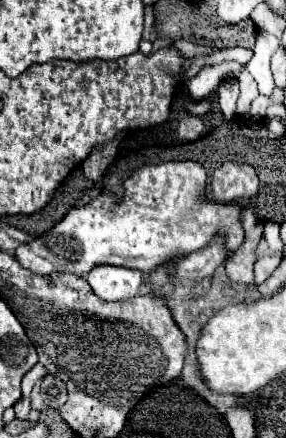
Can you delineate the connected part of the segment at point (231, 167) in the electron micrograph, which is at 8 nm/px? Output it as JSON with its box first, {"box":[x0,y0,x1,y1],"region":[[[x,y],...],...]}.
{"box":[16,161,258,276],"region":[[[226,161],[212,174],[198,162],[166,162],[158,166],[138,168],[128,180],[122,202],[116,202],[112,194],[102,194],[82,208],[72,208],[62,222],[58,222],[50,232],[40,238],[26,242],[16,248],[16,260],[36,272],[36,274],[52,274],[52,272],[70,272],[76,276],[86,276],[90,268],[98,264],[112,264],[134,268],[140,272],[152,272],[154,268],[168,264],[168,260],[178,260],[206,248],[212,240],[220,240],[224,248],[234,254],[244,244],[244,228],[242,228],[242,210],[244,198],[250,200],[258,194],[258,176],[250,164]]]}

